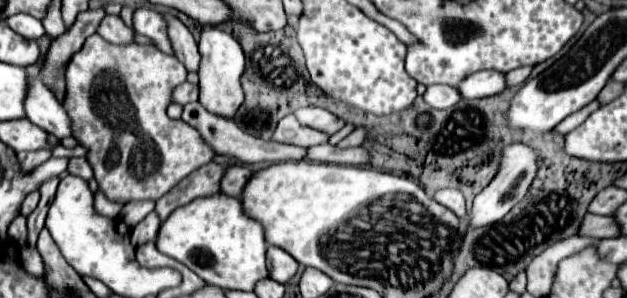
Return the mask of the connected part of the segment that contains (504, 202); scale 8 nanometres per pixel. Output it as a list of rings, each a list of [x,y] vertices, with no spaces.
[[[526,144],[504,146],[502,148],[502,158],[500,158],[500,164],[498,164],[498,174],[478,194],[478,198],[486,198],[486,200],[480,200],[480,204],[474,208],[474,212],[470,214],[468,226],[480,228],[480,226],[488,226],[488,224],[494,224],[494,222],[502,220],[522,198],[526,198],[530,182],[534,180],[536,172],[538,172],[538,158],[536,158],[536,152],[534,152],[532,146],[526,146]]]

